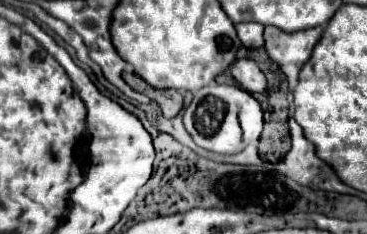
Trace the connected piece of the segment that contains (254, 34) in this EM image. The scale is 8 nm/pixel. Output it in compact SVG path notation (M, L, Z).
M239 23L235 27L237 27L237 35L239 35L243 47L247 47L247 49L263 47L263 25L259 25L259 23Z

